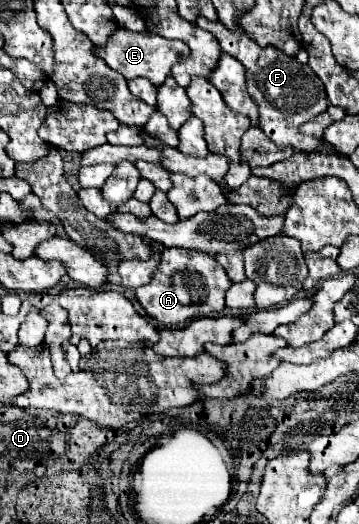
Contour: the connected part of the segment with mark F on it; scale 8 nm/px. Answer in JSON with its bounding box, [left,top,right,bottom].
[197,19,329,151]

